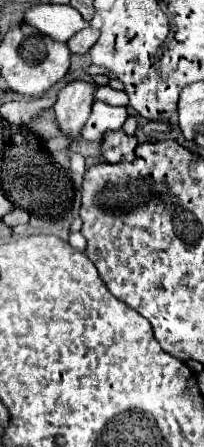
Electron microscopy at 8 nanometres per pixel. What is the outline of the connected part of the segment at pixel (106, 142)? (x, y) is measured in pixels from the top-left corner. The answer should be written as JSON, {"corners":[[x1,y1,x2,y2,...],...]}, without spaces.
{"corners":[[122,129,120,131,108,131,108,135,104,135,104,139,102,139,100,155,108,163,132,161,136,145,138,145,138,139,134,135,126,135]]}

